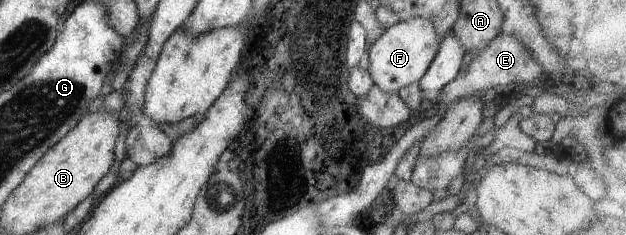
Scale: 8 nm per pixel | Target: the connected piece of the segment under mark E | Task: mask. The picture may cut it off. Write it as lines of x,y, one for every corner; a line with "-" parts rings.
499,33
493,43
483,51
483,55
475,55
467,71
461,71
454,81
451,81
445,88
441,89
441,97
436,102
439,111
443,110
463,97
471,94
483,93
488,89
499,85
509,85
510,83
531,83
536,81
543,74
543,67
531,57
531,51
521,45
513,35

